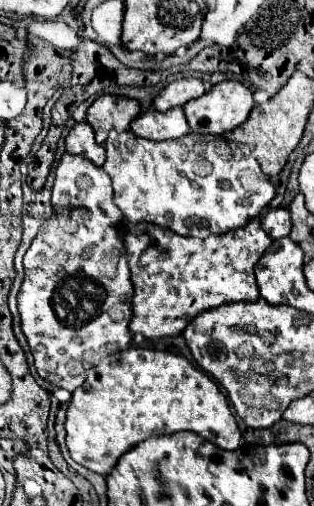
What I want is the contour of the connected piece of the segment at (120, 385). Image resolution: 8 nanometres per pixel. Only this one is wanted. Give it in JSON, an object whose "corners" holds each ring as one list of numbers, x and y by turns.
{"corners":[[131,347,119,353,113,353,99,361,89,373,81,389,73,391,69,409,67,409,67,447,79,465,99,473,109,475,117,459,127,453,133,445,143,439,157,435,171,435,177,431,193,431,215,443,221,449,237,449,241,445,241,431,235,423,235,417,229,411,229,403,219,387,199,369,195,369,185,357,173,355,167,351,153,351]]}

